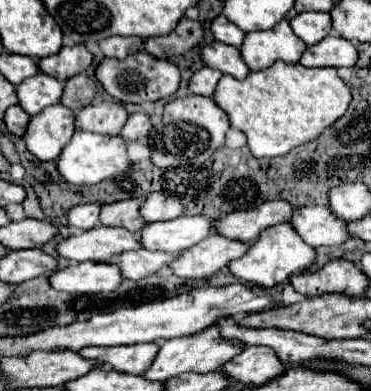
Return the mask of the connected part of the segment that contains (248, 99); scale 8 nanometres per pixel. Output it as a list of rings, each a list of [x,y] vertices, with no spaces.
[[[274,62],[266,70],[250,72],[244,80],[222,76],[212,100],[228,114],[230,126],[246,134],[252,156],[276,158],[320,136],[324,128],[346,112],[352,94],[338,78],[336,68],[304,68],[302,64]]]

